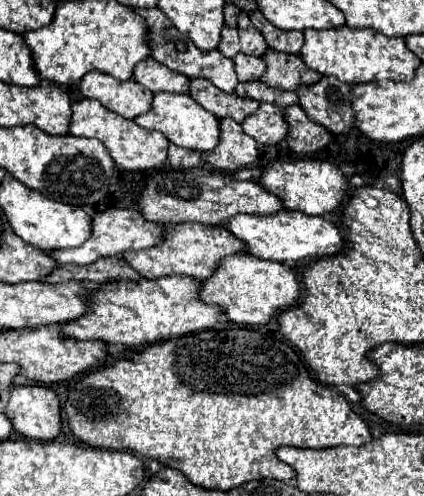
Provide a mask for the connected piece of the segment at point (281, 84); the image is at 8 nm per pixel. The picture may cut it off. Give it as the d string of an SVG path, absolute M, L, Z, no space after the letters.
M268 48L262 58L266 60L268 70L260 80L272 88L296 90L298 86L310 86L322 78L322 74L318 74L316 70L310 70L300 60L300 56L282 54L282 52L274 52Z

